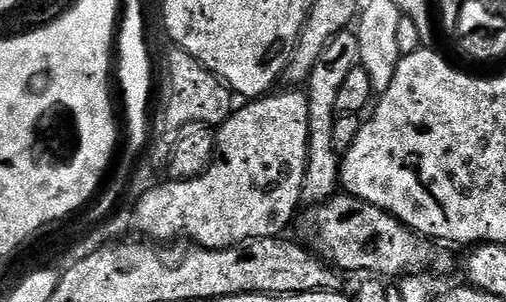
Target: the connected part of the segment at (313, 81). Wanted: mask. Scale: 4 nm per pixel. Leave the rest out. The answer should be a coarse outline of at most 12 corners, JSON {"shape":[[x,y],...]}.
{"shape":[[341,31],[307,80],[309,152],[302,204],[338,194],[339,88],[361,62]]}

